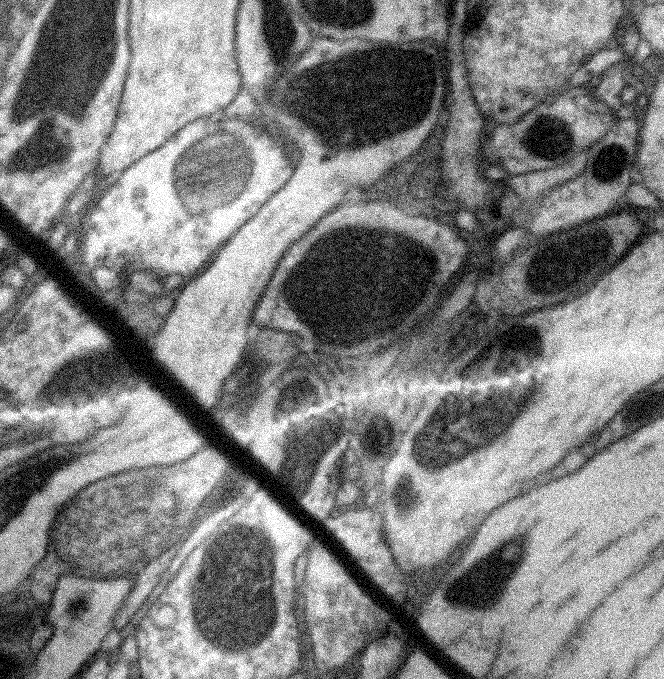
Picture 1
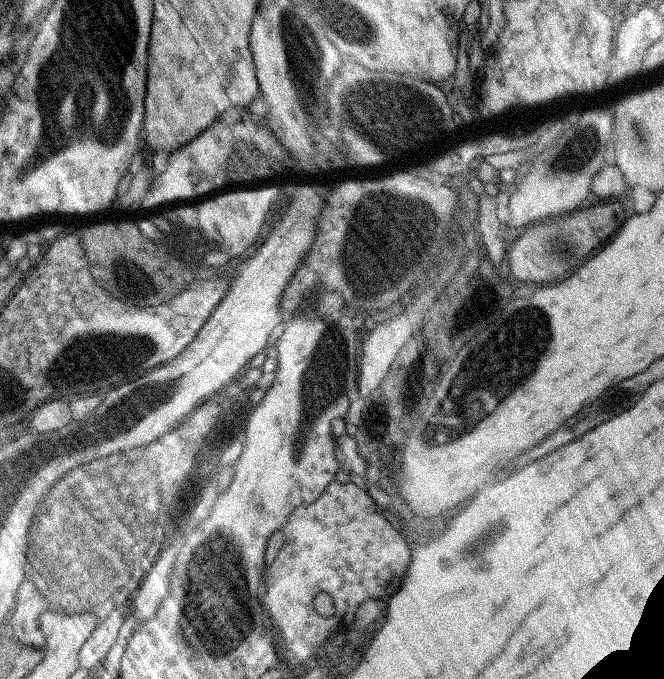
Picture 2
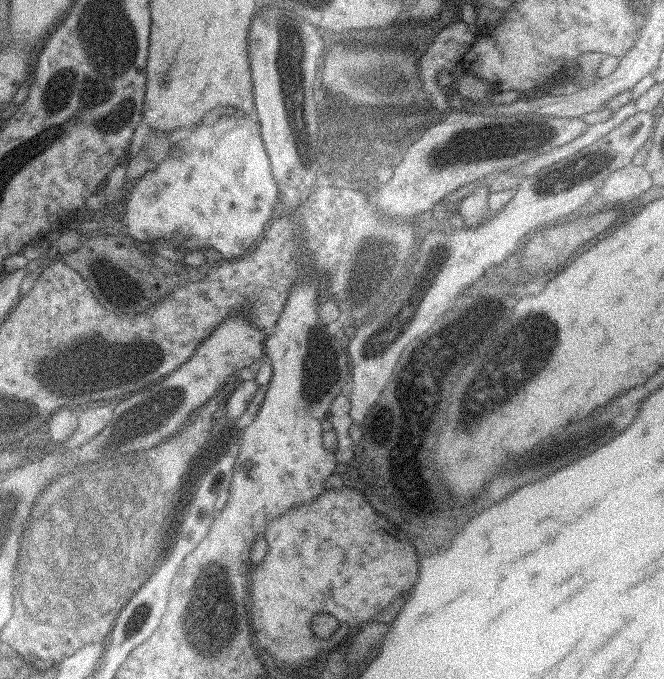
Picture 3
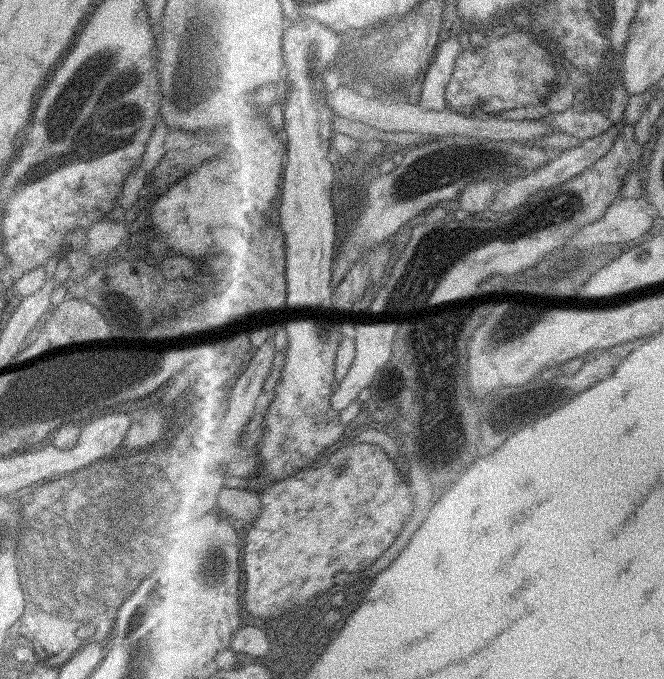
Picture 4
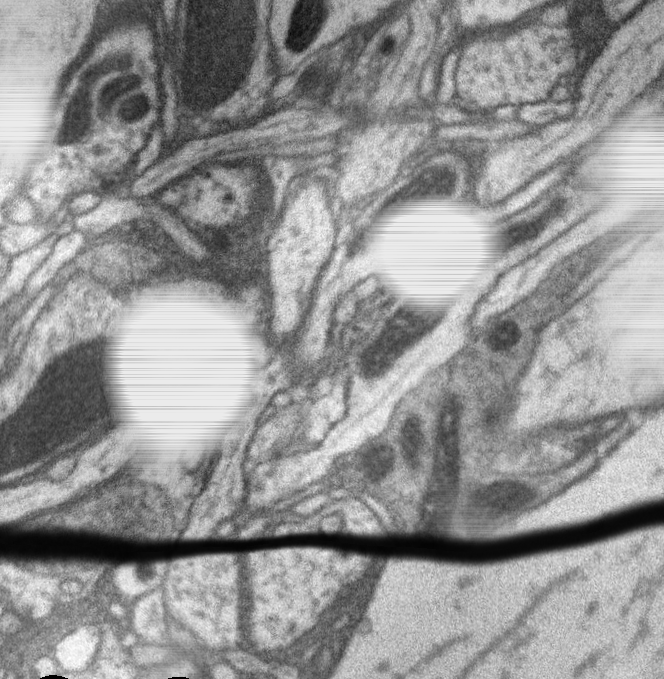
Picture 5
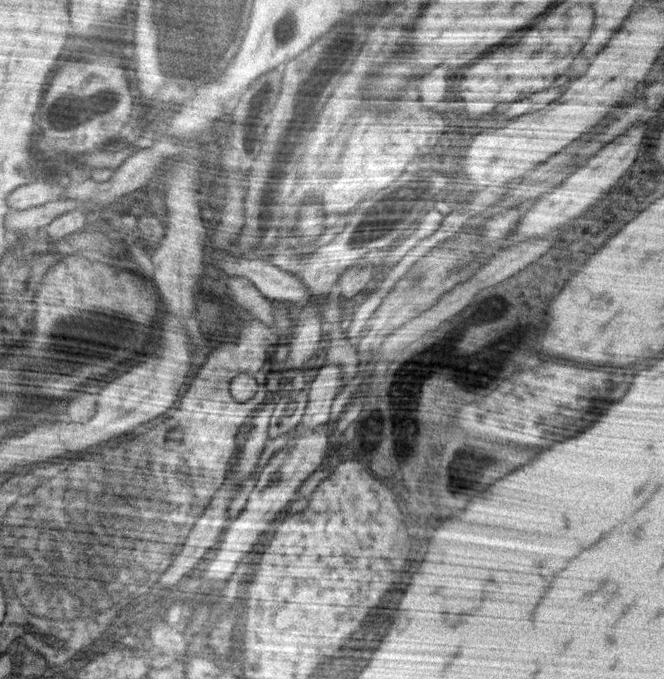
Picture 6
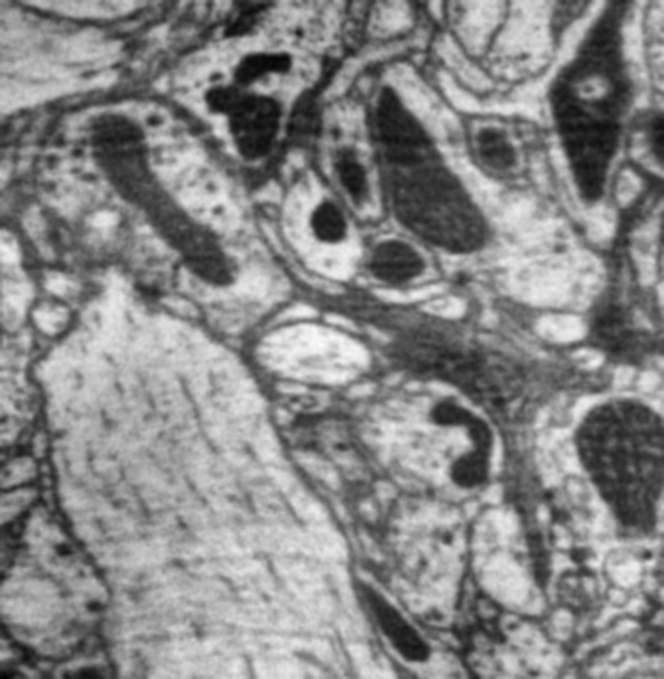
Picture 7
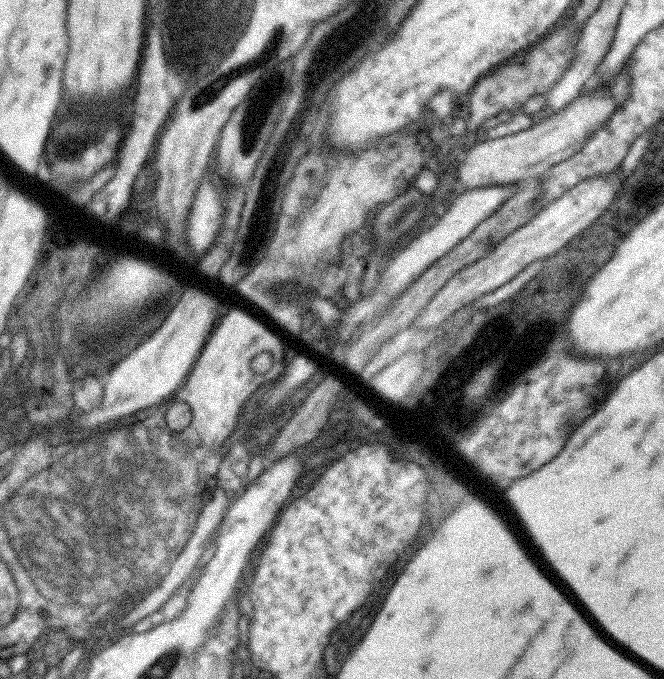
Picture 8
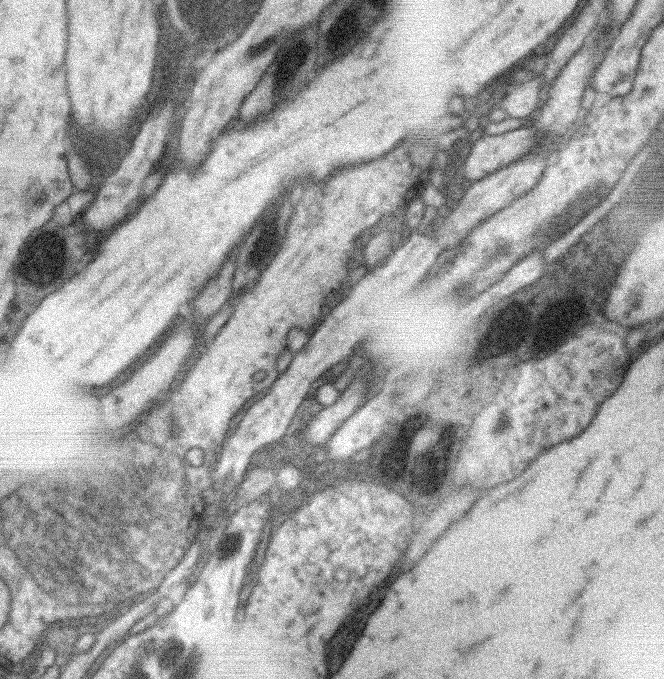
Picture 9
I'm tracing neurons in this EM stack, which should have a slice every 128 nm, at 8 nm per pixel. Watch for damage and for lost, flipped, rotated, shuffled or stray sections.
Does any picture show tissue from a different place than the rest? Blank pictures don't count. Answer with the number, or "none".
7

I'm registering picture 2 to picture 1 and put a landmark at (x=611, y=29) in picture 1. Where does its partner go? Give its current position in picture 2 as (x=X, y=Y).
(x=604, y=64)

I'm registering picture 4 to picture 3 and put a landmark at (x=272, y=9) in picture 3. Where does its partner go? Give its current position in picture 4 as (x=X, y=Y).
(x=296, y=0)

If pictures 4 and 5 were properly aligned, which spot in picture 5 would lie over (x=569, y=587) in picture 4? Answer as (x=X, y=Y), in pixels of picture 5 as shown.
(x=560, y=599)

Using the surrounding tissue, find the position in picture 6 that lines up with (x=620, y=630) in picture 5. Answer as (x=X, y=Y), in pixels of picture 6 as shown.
(x=616, y=641)

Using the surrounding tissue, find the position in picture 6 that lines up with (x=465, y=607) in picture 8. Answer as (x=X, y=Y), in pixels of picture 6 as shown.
(x=465, y=631)

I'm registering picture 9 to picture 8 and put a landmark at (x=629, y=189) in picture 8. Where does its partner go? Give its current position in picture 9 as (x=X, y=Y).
(x=637, y=179)

